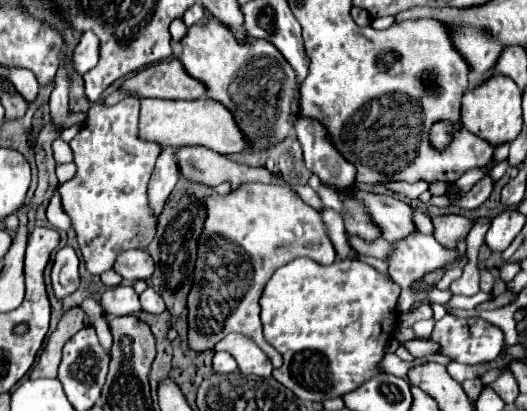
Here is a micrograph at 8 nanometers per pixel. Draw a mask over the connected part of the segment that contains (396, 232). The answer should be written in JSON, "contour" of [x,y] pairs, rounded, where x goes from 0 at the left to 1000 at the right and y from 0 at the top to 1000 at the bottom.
{"contour":[[[672,460],[672,470],[664,474],[679,479],[691,494],[706,538],[725,557],[725,577],[732,586],[751,591],[774,577],[778,567],[793,567],[793,552],[782,528],[786,513],[767,489],[744,474],[710,474],[683,460]]]}

